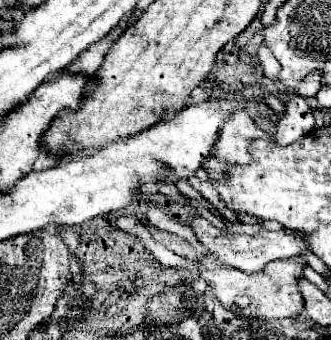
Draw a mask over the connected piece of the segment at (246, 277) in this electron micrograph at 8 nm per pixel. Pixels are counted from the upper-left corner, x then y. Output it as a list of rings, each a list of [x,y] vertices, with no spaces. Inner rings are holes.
[[[296,256],[288,260],[274,260],[270,262],[264,272],[256,274],[246,274],[236,268],[224,268],[220,262],[212,257],[205,257],[201,264],[204,265],[204,271],[201,276],[206,280],[208,285],[214,290],[214,296],[222,302],[224,308],[234,306],[236,296],[250,296],[252,304],[248,308],[238,310],[238,316],[260,316],[260,318],[294,318],[304,312],[304,298],[298,288],[298,280],[304,278],[304,268],[308,266],[306,256]]]

